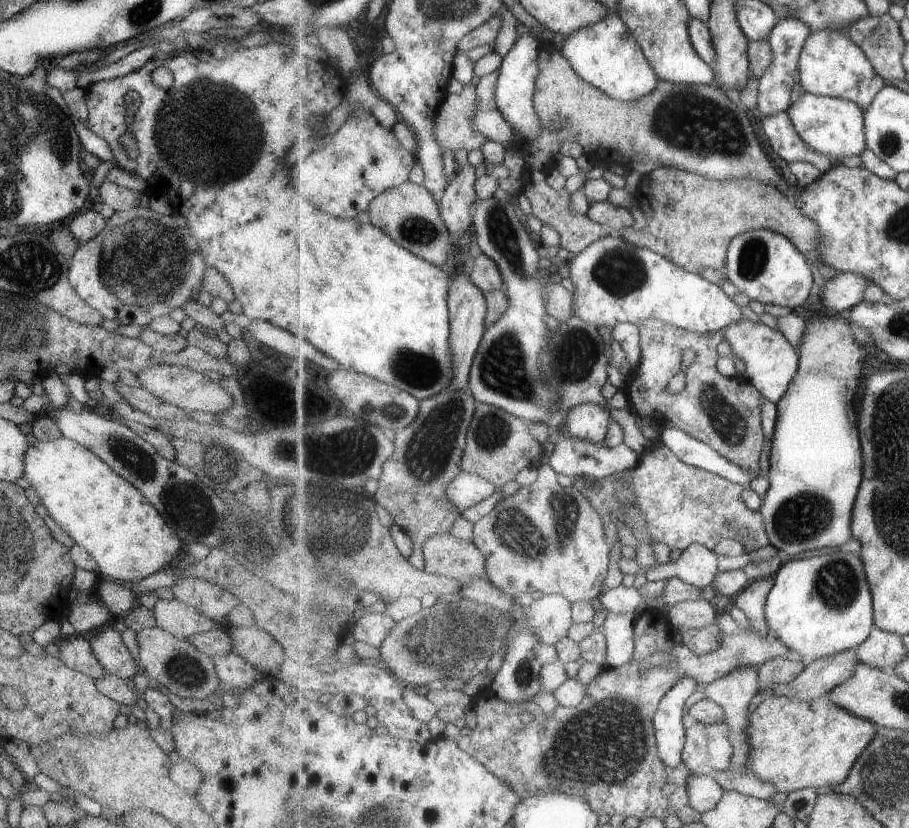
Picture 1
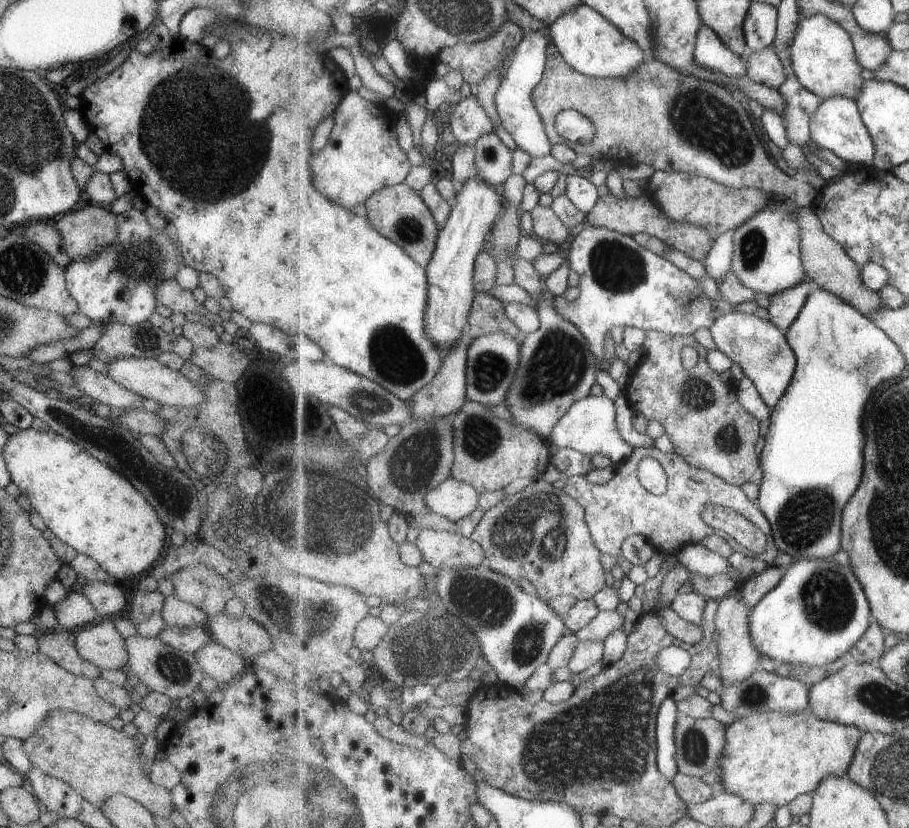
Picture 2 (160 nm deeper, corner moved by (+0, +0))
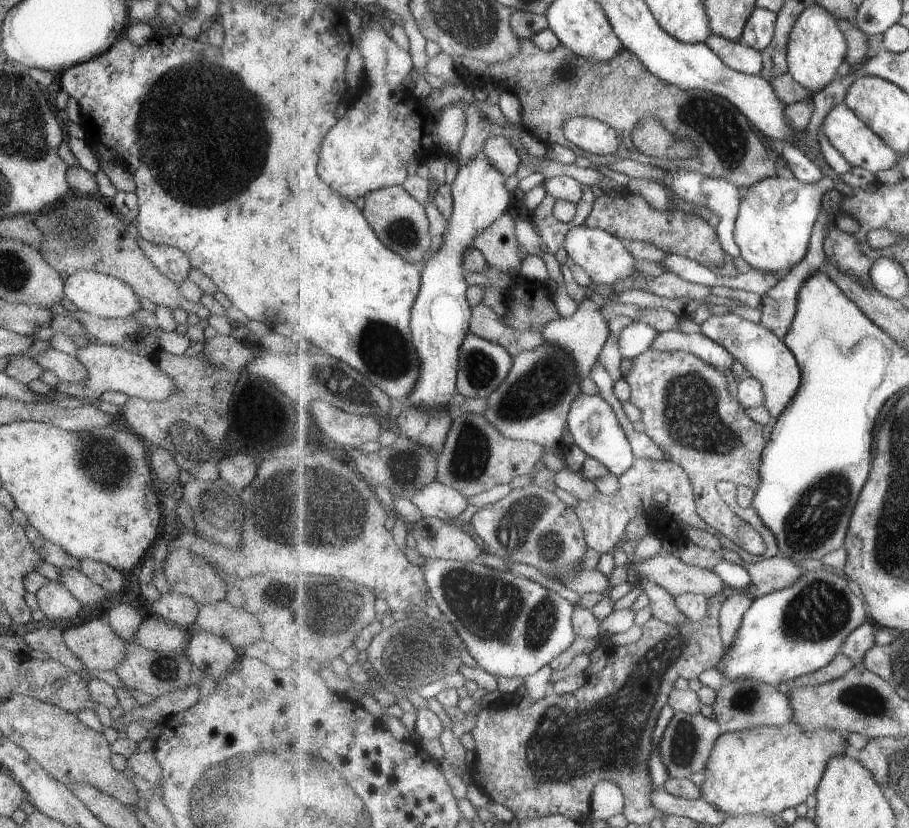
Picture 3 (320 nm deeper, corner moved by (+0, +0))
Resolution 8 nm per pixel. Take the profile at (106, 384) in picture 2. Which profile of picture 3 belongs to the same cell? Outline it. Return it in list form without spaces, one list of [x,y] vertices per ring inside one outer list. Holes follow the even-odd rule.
[[[47,347],[44,351],[32,356],[32,359],[43,369],[51,370],[60,383],[79,382],[85,378],[83,365],[71,355]]]

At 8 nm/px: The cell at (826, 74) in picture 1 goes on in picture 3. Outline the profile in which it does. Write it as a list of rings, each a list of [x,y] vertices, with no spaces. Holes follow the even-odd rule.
[[[819,3],[808,6],[795,22],[788,46],[789,72],[797,82],[812,90],[814,94],[826,88],[835,79],[839,64],[846,60],[848,42],[836,17]]]

